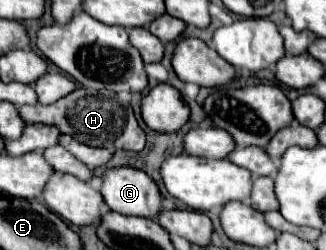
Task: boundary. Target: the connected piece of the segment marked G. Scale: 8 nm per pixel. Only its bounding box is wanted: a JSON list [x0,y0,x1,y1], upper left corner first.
[102,168,164,220]

